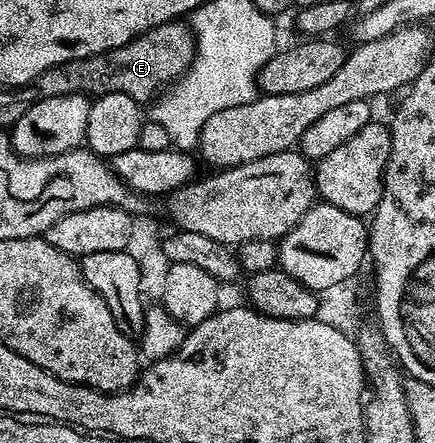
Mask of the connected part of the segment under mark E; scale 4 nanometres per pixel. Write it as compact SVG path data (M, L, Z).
M183 19L167 21L163 25L145 31L140 37L133 38L129 43L125 43L113 51L105 51L85 59L70 61L45 71L34 82L33 88L27 87L22 90L24 102L30 103L36 100L37 94L39 97L56 97L70 93L88 95L124 93L134 101L147 103L160 90L170 86L172 82L183 76L190 68L194 55L194 31L191 30L188 22Z

